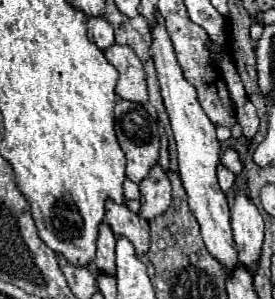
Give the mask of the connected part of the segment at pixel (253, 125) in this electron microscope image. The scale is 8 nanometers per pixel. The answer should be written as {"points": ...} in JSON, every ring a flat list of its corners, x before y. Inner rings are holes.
{"points":[[246,102,246,104,244,104,242,108,238,108,236,112,238,112,238,124,240,124,242,130,244,130,246,140,252,142,254,134,258,132,258,116,256,116,256,108,254,108,250,102]]}

